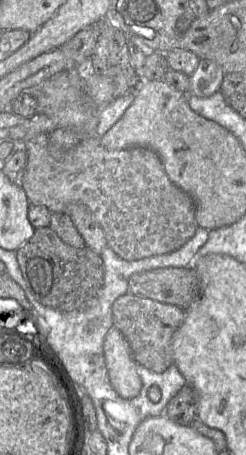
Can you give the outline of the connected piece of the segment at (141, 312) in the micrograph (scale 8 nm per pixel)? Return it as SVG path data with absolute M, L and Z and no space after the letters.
M124 294L112 305L114 327L127 339L137 364L162 373L174 364L172 337L185 318L185 310L149 298Z

